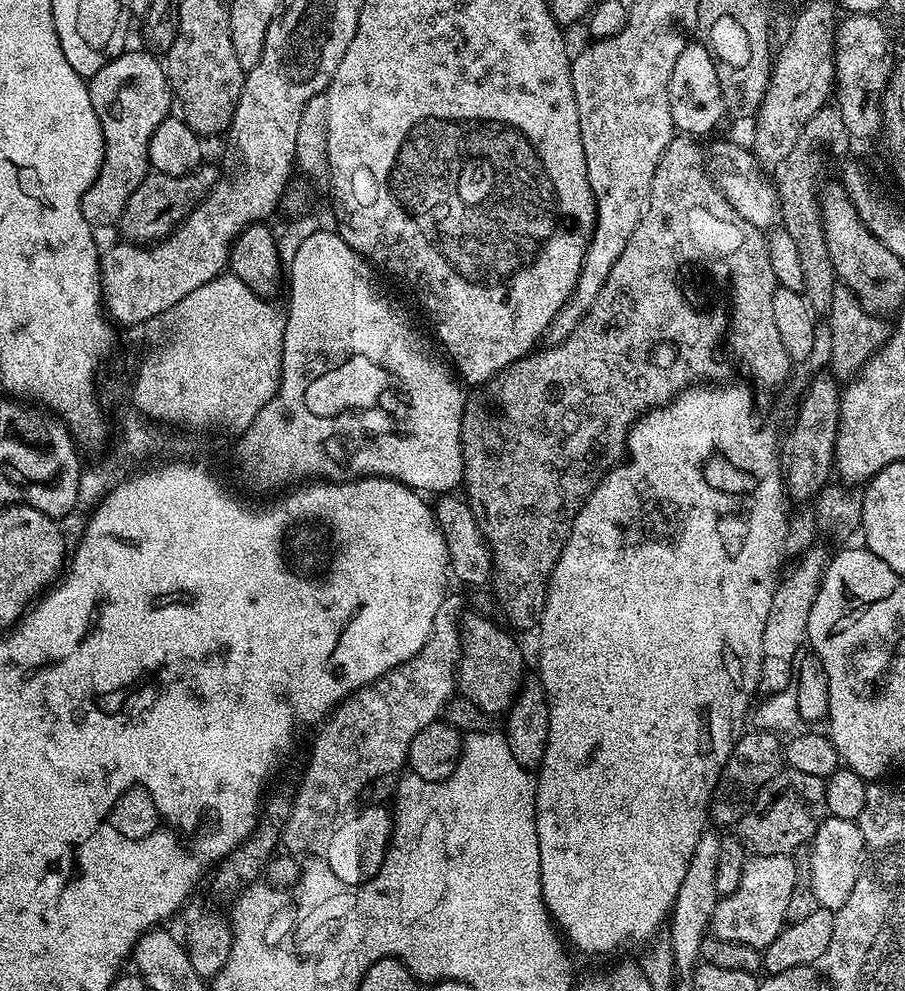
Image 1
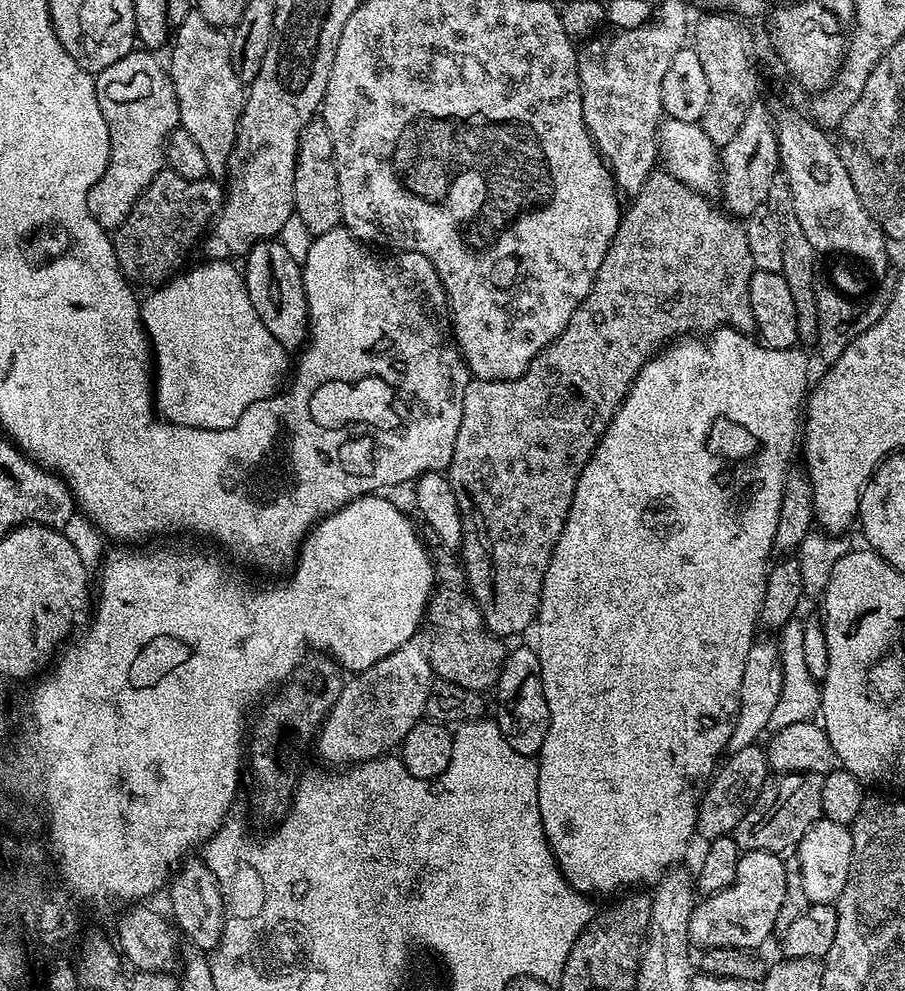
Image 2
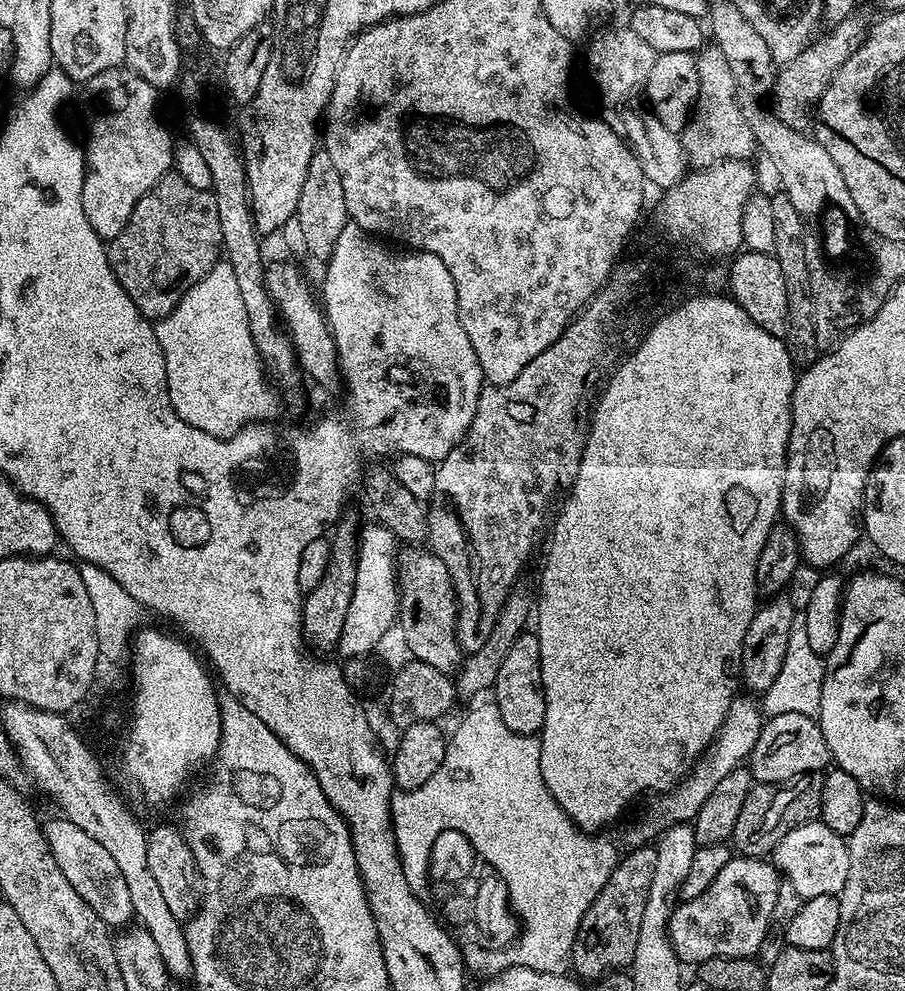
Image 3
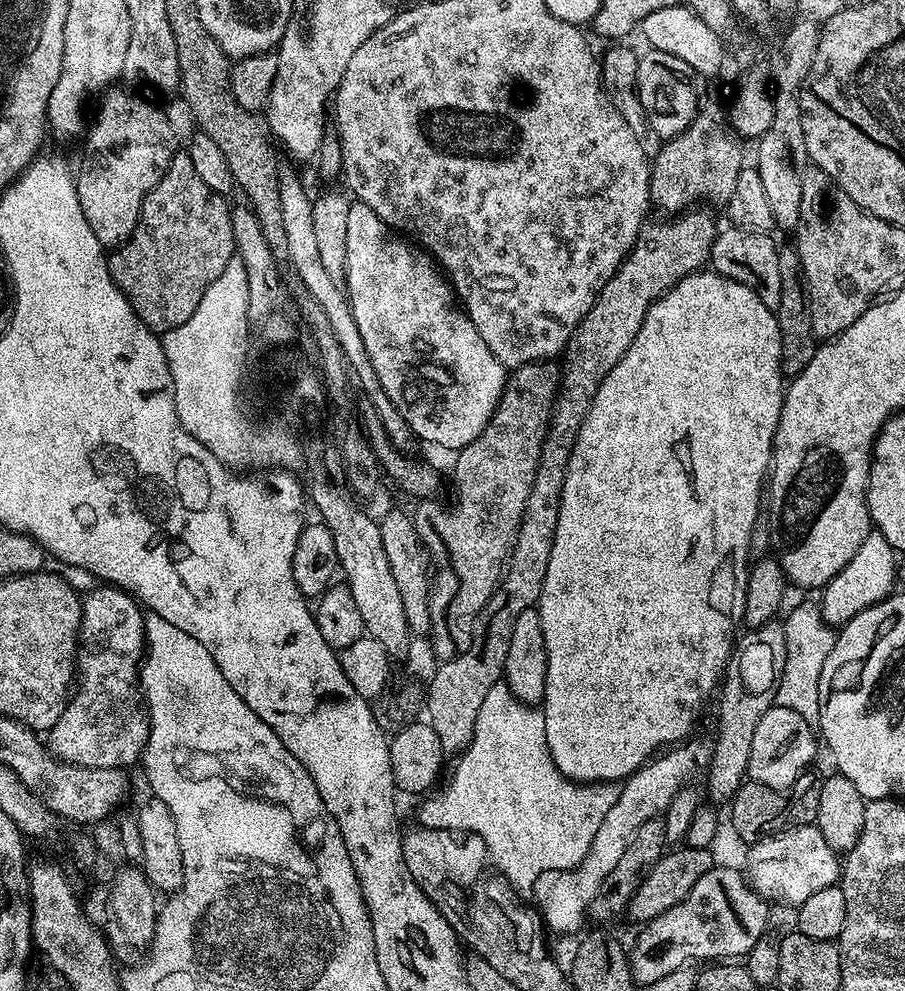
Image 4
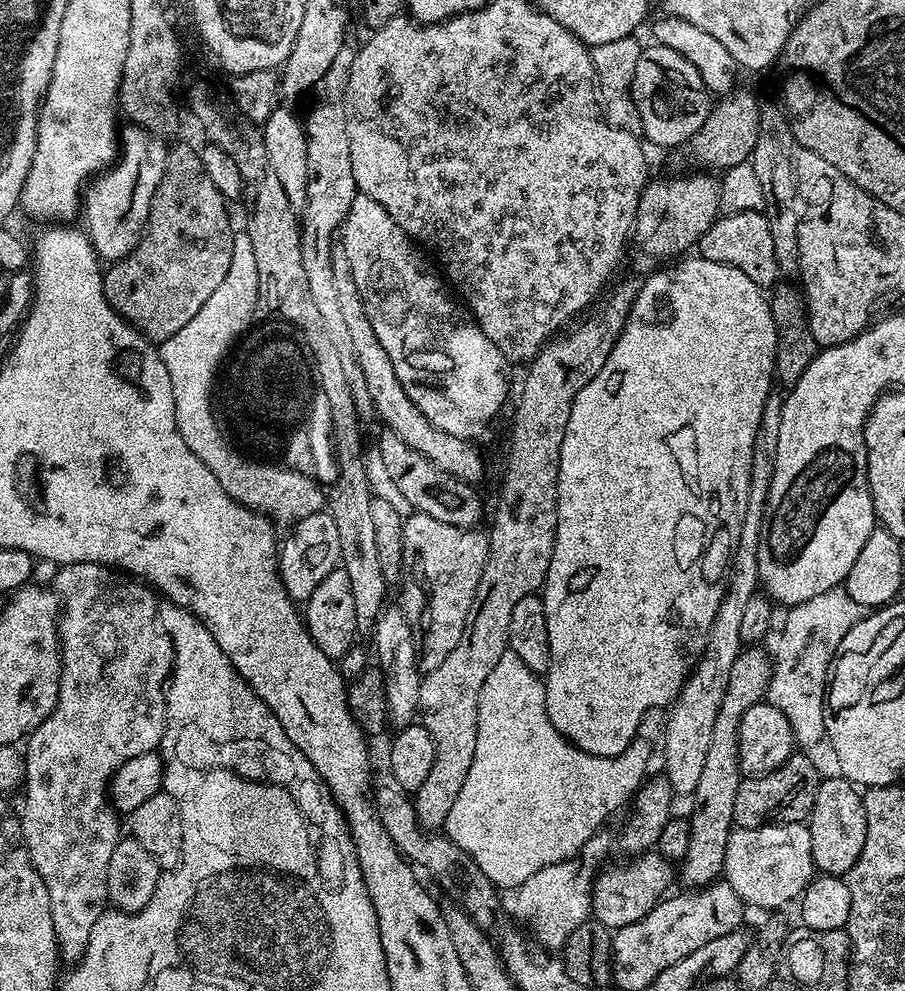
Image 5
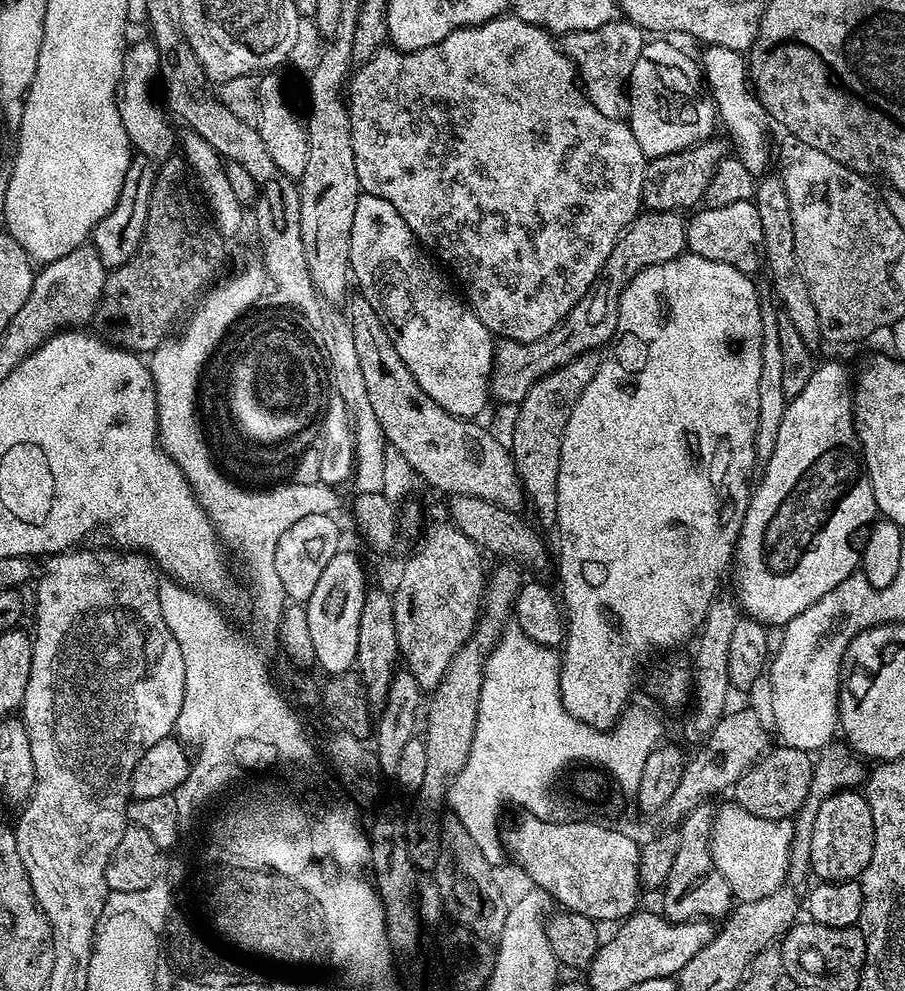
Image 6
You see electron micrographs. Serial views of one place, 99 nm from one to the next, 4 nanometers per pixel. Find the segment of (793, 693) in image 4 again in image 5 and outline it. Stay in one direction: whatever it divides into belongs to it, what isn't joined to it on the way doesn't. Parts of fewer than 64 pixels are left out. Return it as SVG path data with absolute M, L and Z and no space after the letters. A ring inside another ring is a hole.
M843 587L831 588L814 598L810 602L793 604L787 609L788 617L784 620L784 629L780 632L780 641L776 644L772 661L772 677L768 683L766 693L767 703L773 704L782 714L786 714L786 722L790 722L790 730L794 734L797 745L804 750L812 750L819 740L825 739L824 710L826 707L826 689L830 683L830 669L836 659L836 651L846 638L846 634L859 620L864 619L865 609L860 607L854 598L850 598Z

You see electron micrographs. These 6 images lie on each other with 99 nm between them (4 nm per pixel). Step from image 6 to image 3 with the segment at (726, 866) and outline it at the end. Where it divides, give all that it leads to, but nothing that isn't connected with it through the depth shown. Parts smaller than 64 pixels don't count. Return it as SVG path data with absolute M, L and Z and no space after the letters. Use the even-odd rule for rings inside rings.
M817 818L807 820L790 830L790 834L786 834L786 838L776 844L774 863L783 879L793 883L804 900L819 896L836 896L846 886L846 874L850 874L850 850L845 837L830 830L830 826L826 826L823 820Z

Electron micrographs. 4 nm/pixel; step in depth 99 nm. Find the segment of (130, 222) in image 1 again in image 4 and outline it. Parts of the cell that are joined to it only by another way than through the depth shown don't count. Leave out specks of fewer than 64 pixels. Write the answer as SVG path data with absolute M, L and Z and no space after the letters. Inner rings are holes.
M177 150L158 186L154 186L146 194L132 237L113 251L116 253L108 256L112 281L116 283L118 290L122 290L140 321L153 332L163 334L182 326L182 322L186 322L190 314L198 310L202 294L206 294L218 274L222 274L222 270L226 270L228 263L237 255L228 202L225 197L210 190L210 186L206 186L202 178L198 178L187 151Z

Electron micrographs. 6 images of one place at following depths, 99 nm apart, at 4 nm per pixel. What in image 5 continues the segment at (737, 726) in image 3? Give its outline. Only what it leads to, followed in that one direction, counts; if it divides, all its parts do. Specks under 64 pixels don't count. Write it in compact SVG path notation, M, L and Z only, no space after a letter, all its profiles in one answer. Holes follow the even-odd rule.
M601 830L584 843L575 858L546 866L538 870L538 874L530 874L530 878L526 878L526 882L522 882L519 888L515 889L514 896L517 906L520 907L520 916L528 920L529 926L532 927L531 935L541 948L563 949L568 936L589 920L592 910L592 886L612 844L614 848L614 836L611 836L608 830Z

